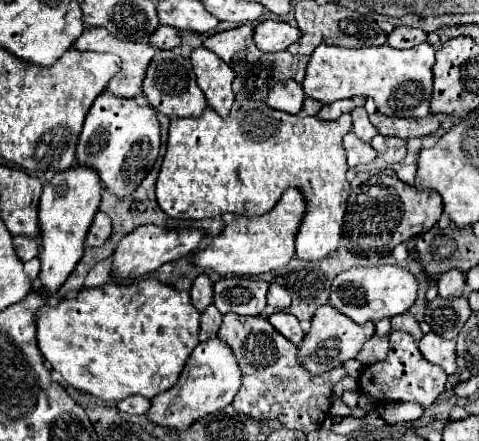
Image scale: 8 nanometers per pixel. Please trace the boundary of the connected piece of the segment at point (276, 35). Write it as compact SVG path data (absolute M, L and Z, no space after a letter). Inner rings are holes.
M266 20L254 28L254 42L262 52L280 52L298 42L302 32L286 22Z

